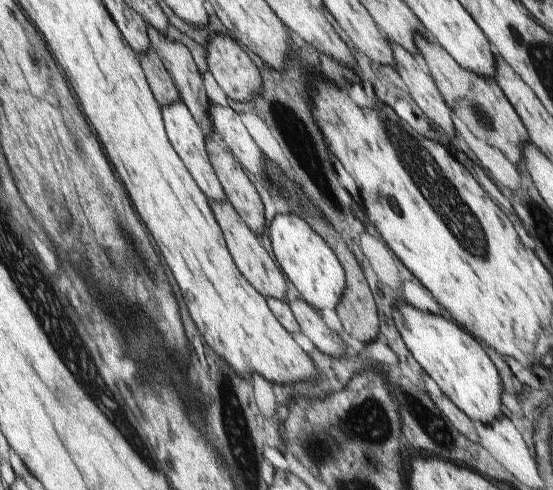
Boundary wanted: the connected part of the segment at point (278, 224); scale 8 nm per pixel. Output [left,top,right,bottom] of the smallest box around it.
[270,212,346,312]

